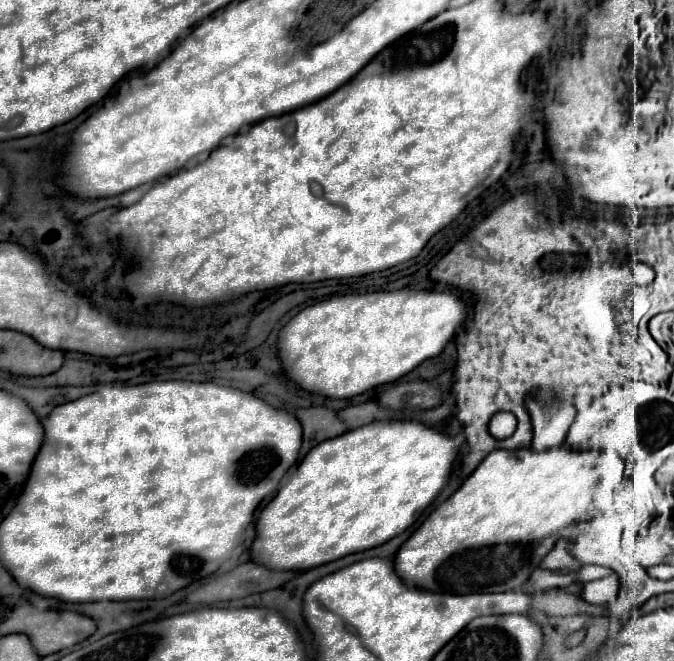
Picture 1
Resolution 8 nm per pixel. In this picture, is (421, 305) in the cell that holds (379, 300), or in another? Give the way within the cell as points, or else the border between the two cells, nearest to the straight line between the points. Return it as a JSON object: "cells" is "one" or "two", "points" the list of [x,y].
{"cells":"one","points":[[411,295]]}

